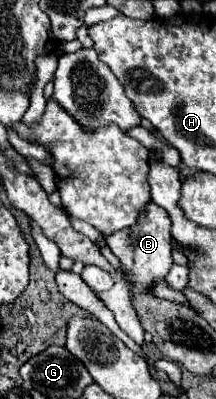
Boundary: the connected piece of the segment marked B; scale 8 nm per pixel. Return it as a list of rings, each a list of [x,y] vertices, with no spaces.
[[[154,202],[148,204],[146,208],[146,214],[130,228],[122,228],[118,232],[112,232],[110,236],[106,236],[106,242],[108,246],[112,248],[114,256],[120,260],[120,266],[122,266],[122,274],[124,278],[132,284],[132,292],[150,292],[150,288],[158,282],[158,280],[164,280],[170,266],[172,266],[172,234],[170,234],[170,218],[166,216],[166,210],[164,208],[158,208]]]

